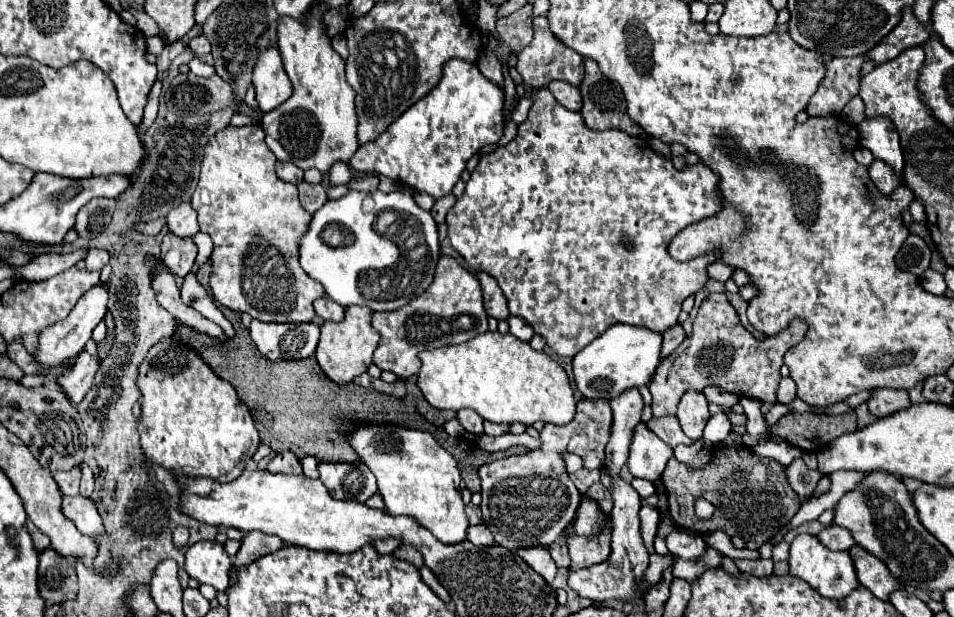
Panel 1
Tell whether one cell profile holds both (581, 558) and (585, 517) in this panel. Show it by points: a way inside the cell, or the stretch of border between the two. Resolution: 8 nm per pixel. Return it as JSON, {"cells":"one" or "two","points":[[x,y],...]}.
{"cells":"two","points":[[572,523],[573,530],[578,535],[595,537],[596,535],[598,535],[600,531],[602,531],[603,526],[605,526],[605,514]]}

